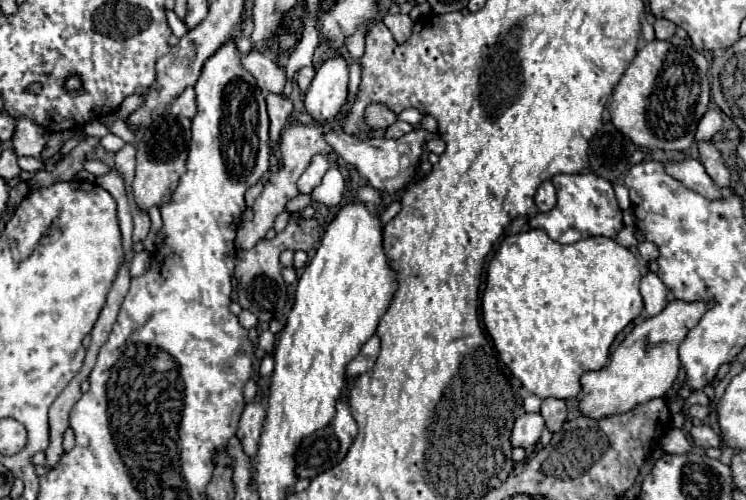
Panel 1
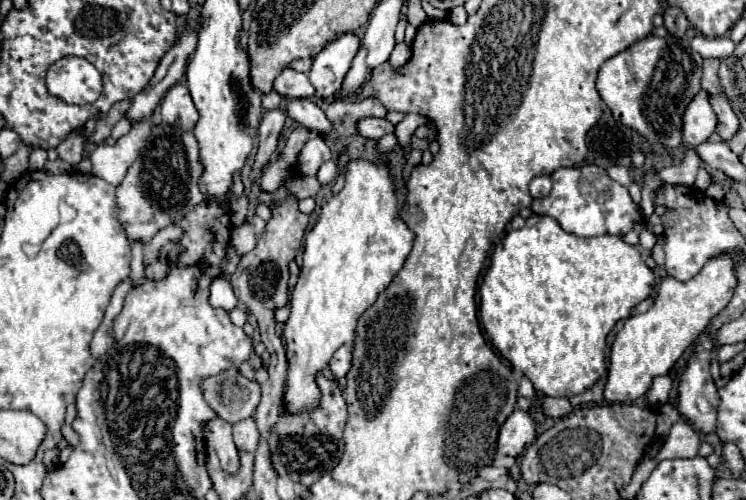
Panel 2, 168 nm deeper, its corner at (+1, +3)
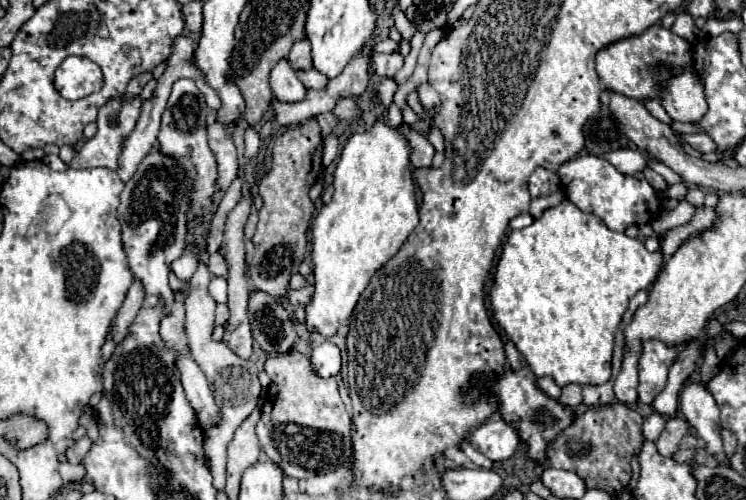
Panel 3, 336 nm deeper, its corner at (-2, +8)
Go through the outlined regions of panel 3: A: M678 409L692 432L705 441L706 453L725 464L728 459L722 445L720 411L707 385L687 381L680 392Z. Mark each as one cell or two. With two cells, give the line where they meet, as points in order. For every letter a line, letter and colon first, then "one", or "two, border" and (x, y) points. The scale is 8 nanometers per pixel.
A: one

